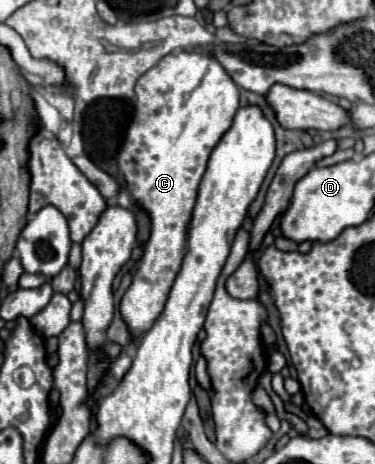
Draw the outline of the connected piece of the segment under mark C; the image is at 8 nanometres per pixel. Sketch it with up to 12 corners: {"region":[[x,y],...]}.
{"region":[[213,51],[137,83],[119,171],[151,235],[119,305],[165,307],[239,87]]}

